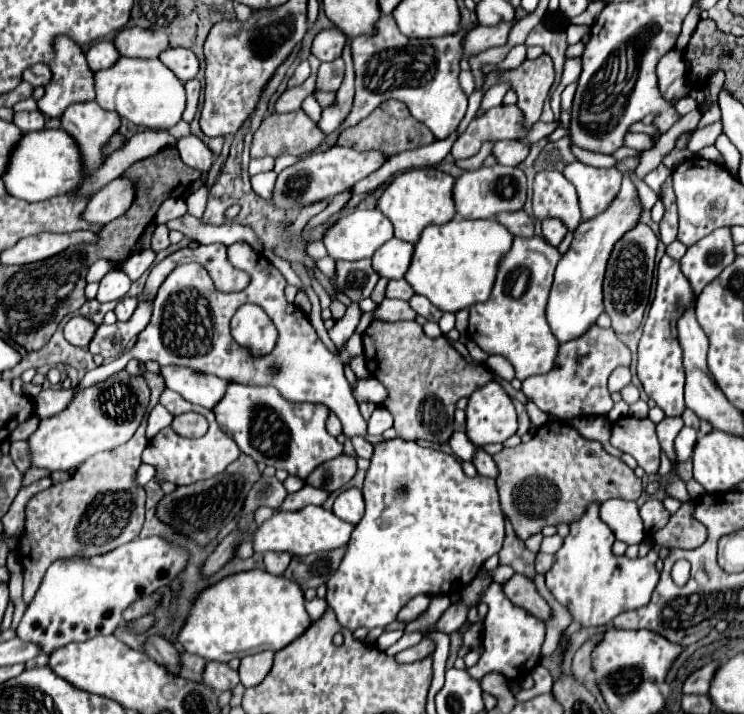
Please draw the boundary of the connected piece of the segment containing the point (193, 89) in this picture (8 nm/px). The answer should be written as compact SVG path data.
M192 79L188 81L186 85L186 109L184 109L184 115L182 119L186 123L190 123L196 115L196 109L198 109L198 99L200 99L200 81L198 79Z

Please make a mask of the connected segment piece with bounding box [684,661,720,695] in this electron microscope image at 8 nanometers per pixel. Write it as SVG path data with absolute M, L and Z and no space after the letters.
M710 661L708 665L700 667L698 671L694 671L686 683L684 683L684 693L708 693L708 687L710 687L710 681L712 681L712 675L716 673L716 667L720 667L718 661Z

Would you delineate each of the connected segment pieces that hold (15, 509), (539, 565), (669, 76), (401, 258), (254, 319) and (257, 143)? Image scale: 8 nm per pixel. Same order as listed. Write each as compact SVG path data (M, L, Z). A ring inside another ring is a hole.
M46 477L46 479L40 479L40 481L32 483L32 485L28 485L28 487L20 489L20 493L16 495L16 499L10 505L8 513L2 517L2 525L4 525L4 533L6 535L18 537L24 531L24 507L28 503L28 499L34 497L38 491L48 489L50 485L52 485L52 481Z
M539 550L535 560L535 570L537 573L545 574L552 566L555 559L555 553L542 553Z
M678 49L668 51L660 63L656 65L656 75L658 75L658 87L660 93L666 101L670 99L680 99L686 95L686 65L684 65L684 55Z
M392 237L388 243L384 243L380 249L376 249L376 253L372 255L374 271L386 279L402 279L410 267L412 249L414 249L412 243Z
M246 303L238 307L230 323L230 333L232 339L240 347L248 349L252 357L264 357L272 353L278 339L278 331L272 319L266 315L266 311L260 305L254 303Z
M302 111L272 113L254 133L250 157L278 157L278 155L306 155L324 141L324 133Z

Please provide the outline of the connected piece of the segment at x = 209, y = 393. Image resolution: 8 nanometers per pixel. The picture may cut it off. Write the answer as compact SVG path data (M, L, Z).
M162 367L162 377L166 379L166 387L180 393L186 401L212 409L226 393L226 379L216 375L196 373L188 367Z

